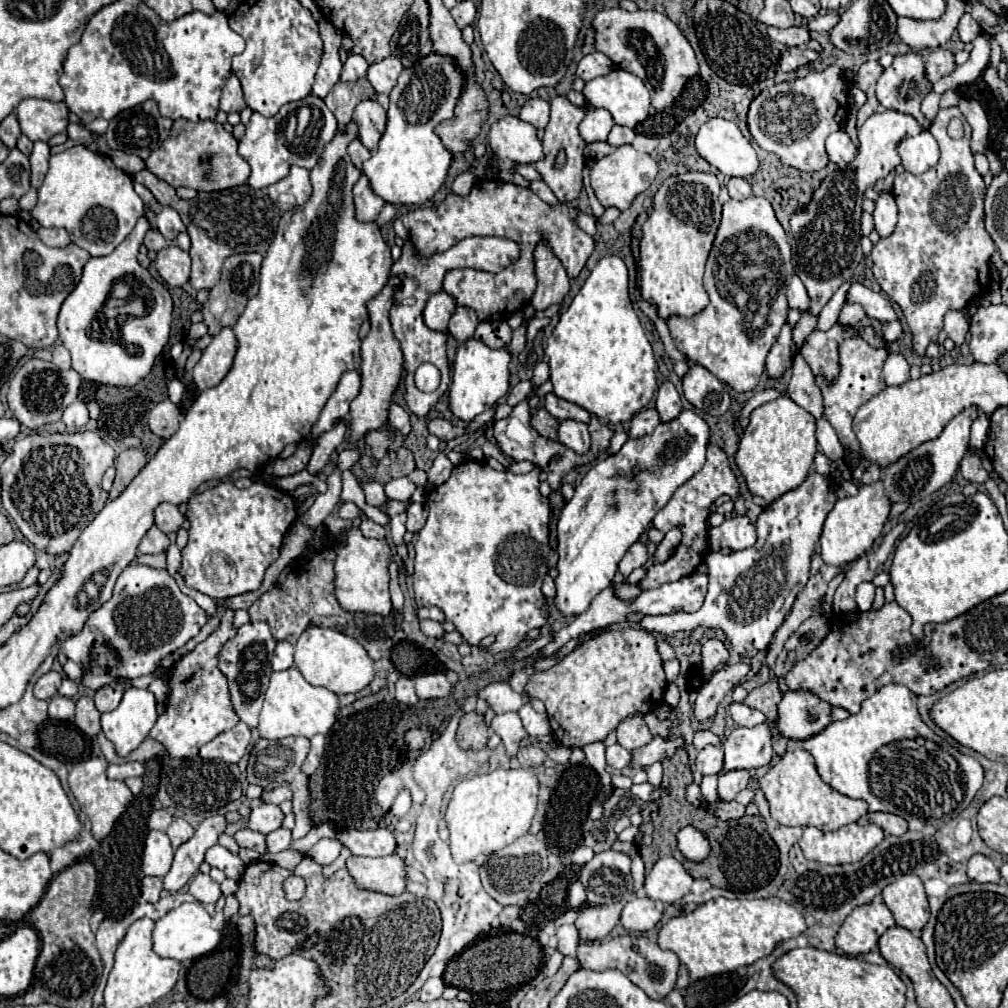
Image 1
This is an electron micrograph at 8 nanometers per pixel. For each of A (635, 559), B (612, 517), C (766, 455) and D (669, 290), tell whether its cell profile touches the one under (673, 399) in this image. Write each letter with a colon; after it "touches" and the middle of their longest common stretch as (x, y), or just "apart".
A: apart
B: touches (672, 418)
C: apart
D: apart

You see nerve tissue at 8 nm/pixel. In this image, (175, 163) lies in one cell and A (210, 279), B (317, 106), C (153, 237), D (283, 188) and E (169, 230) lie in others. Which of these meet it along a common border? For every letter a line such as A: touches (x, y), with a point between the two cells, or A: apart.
A: touches (223, 189)
B: touches (245, 160)
C: apart
D: apart
E: apart

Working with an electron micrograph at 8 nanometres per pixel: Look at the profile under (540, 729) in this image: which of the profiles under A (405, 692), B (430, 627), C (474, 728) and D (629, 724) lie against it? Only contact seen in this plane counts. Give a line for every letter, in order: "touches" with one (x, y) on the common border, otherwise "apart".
A: apart
B: apart
C: apart
D: apart

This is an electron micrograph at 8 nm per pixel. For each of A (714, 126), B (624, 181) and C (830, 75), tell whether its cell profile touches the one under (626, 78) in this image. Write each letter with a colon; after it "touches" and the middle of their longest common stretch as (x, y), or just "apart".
A: apart
B: apart
C: apart

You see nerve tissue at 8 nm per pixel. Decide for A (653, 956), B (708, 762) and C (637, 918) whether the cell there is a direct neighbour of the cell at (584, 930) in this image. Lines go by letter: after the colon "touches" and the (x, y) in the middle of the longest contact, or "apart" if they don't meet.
A: touches (593, 940)
B: apart
C: touches (620, 913)

